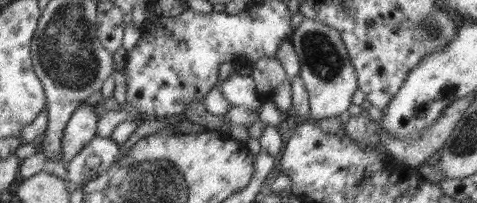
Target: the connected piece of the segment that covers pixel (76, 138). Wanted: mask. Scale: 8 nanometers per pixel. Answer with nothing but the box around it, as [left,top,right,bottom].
[62,107,98,162]

